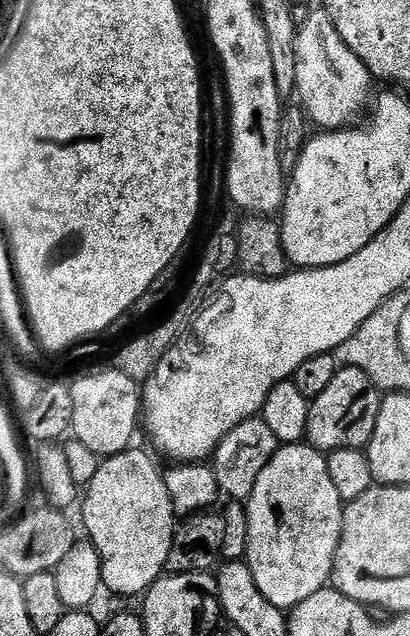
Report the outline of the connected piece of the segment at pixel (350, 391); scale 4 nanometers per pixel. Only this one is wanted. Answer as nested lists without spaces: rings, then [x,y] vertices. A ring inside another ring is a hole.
[[[341,367],[334,382],[311,401],[308,410],[307,443],[325,454],[343,448],[363,449],[372,440],[378,422],[382,393],[371,378],[357,368]]]

